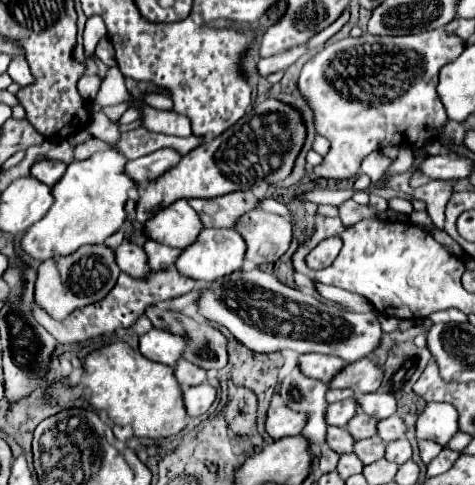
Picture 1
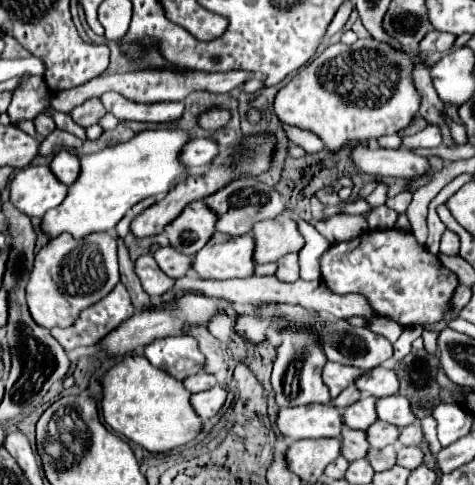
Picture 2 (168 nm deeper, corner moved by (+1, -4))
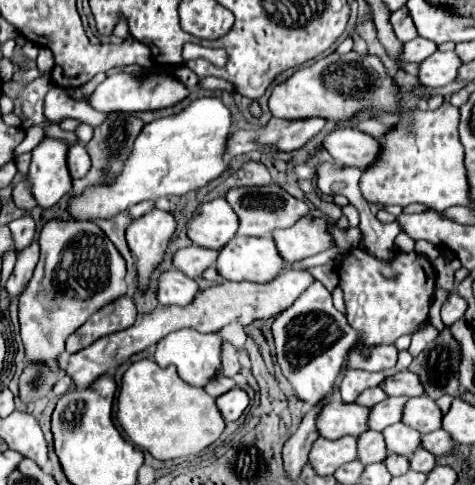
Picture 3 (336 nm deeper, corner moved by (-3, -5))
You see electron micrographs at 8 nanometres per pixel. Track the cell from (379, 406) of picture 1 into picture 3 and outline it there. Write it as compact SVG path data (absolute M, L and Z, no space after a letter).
M420 395L420 397L408 399L408 403L404 405L402 423L406 423L408 427L412 427L420 433L430 433L434 429L440 429L442 413L430 397Z

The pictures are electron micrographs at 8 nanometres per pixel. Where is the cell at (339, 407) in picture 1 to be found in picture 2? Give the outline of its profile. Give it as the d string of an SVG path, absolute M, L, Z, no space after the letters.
M364 396L360 402L352 404L348 410L344 410L344 422L346 422L346 426L348 428L368 430L378 420L376 402L378 402L378 398Z

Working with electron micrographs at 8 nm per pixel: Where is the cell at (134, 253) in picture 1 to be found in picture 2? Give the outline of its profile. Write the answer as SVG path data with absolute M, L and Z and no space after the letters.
M152 254L140 256L134 264L134 270L142 282L142 288L150 294L150 298L160 298L162 294L166 294L168 290L174 288L174 278L168 278L156 264Z

